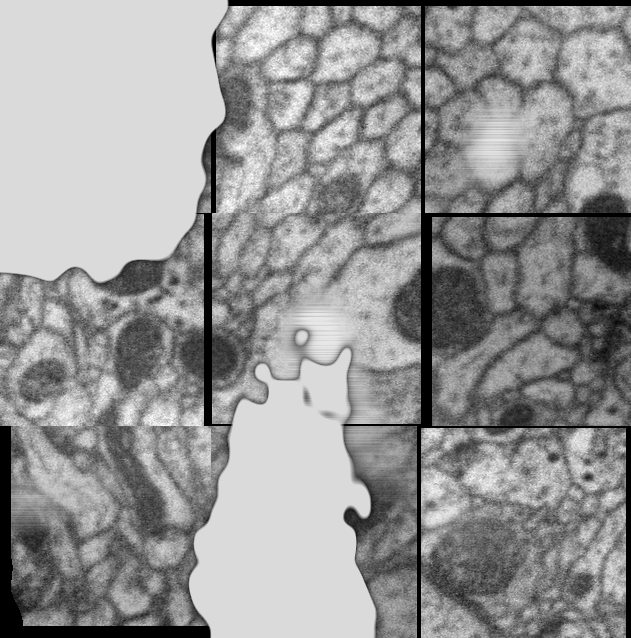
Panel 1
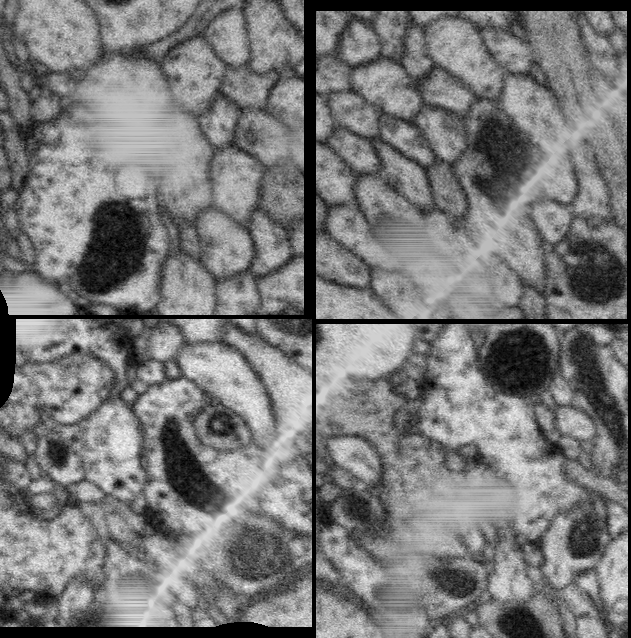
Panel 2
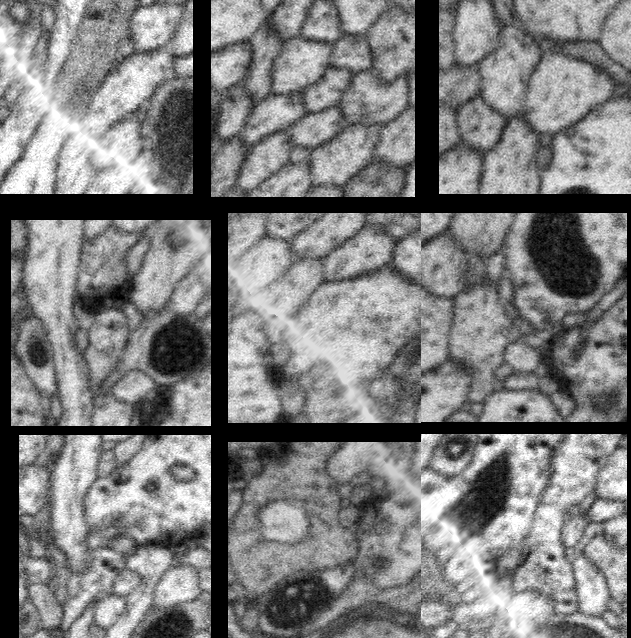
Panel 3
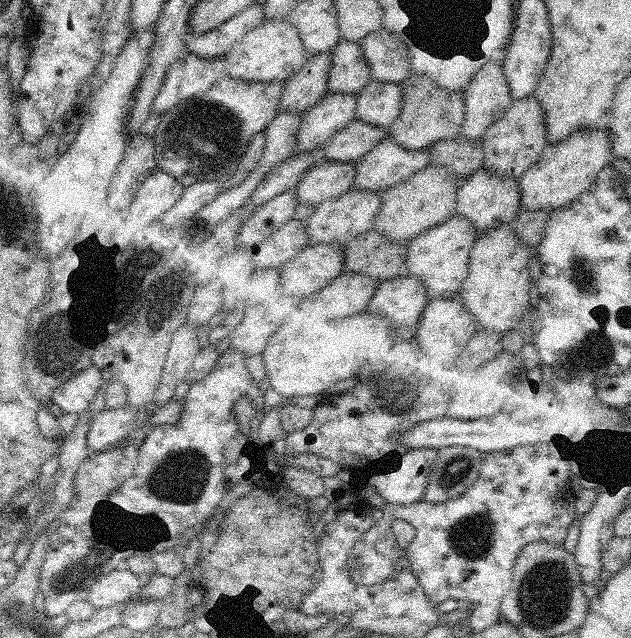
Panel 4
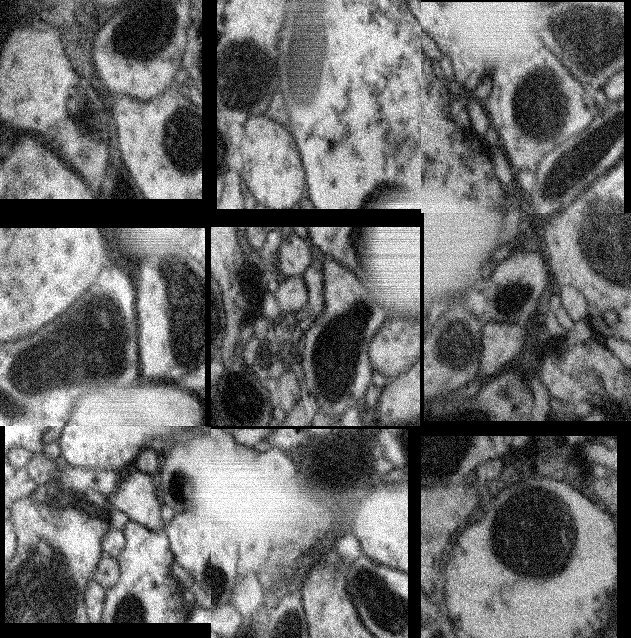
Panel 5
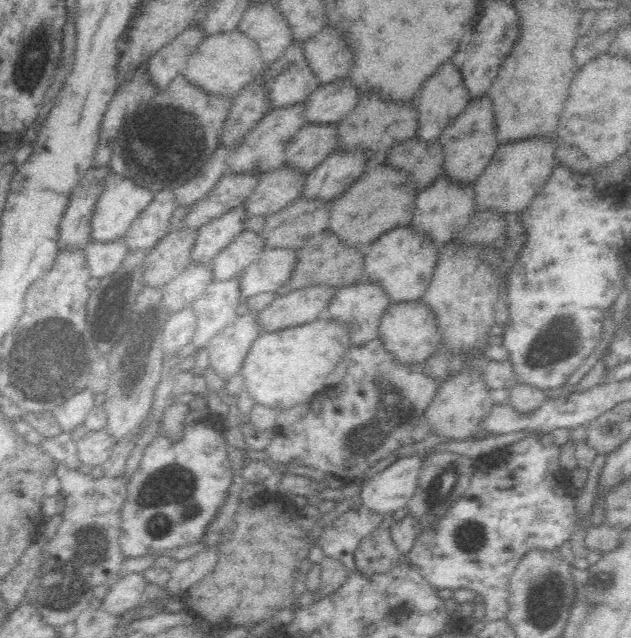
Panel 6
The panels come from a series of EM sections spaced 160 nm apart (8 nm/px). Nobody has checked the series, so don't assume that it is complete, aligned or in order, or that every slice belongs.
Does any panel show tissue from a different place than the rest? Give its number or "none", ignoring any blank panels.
5

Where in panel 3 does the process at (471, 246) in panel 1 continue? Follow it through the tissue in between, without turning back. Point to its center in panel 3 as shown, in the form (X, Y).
(412, 258)

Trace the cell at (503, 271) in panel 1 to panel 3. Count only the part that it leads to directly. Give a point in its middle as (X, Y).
(421, 343)

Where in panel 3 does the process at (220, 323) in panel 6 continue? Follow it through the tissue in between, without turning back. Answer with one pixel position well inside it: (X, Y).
(267, 262)

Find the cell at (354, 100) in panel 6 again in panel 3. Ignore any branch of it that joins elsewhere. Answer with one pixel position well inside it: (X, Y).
(351, 54)

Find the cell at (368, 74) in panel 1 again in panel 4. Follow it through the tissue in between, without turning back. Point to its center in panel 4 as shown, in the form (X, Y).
(350, 145)

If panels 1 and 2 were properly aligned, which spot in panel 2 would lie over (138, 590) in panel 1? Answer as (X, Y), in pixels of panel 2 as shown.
(604, 606)

